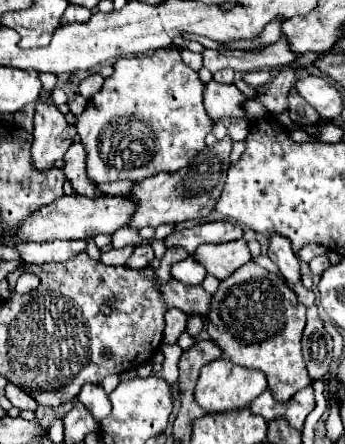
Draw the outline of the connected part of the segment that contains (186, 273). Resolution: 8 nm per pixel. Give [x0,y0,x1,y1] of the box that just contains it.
[172,255,206,285]

